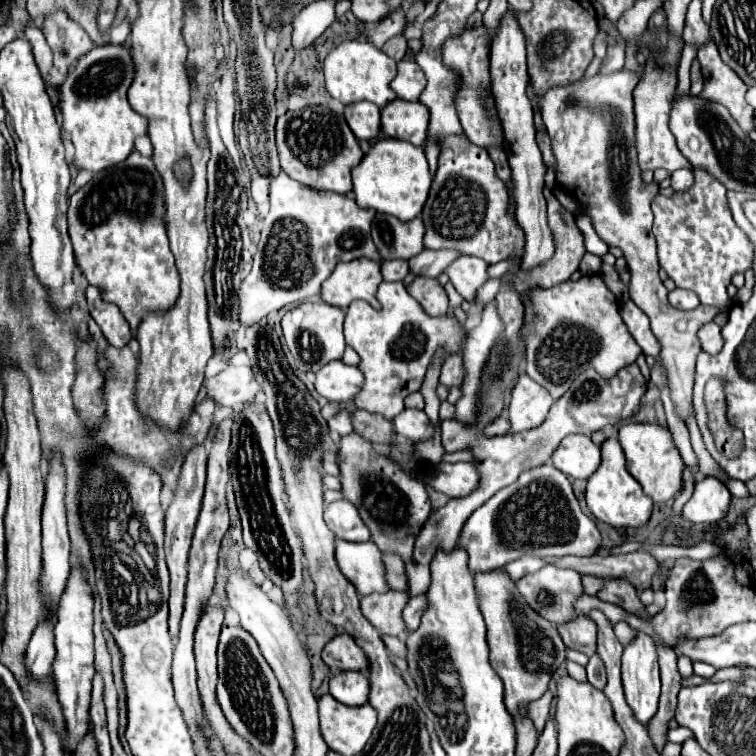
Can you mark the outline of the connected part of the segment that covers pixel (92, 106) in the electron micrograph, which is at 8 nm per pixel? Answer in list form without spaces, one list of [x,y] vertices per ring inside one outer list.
[[[102,45],[82,55],[60,85],[60,127],[76,147],[72,161],[76,169],[104,171],[124,161],[134,149],[134,139],[146,135],[148,121],[132,111],[126,99],[132,75],[130,51],[120,45]]]

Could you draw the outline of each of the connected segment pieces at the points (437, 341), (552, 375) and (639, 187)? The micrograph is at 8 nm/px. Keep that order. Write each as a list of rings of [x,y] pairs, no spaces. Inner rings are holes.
[[[382,281],[378,285],[376,297],[382,303],[380,311],[372,309],[364,301],[350,303],[344,321],[344,337],[362,359],[358,369],[364,373],[364,385],[362,391],[354,397],[356,407],[376,411],[386,419],[392,419],[404,409],[404,397],[420,389],[436,347],[444,345],[446,357],[460,351],[466,331],[458,325],[456,319],[426,315],[400,281]]]
[[[584,275],[578,281],[564,281],[552,289],[540,289],[540,295],[536,295],[536,307],[540,307],[540,327],[536,327],[536,335],[528,339],[526,373],[540,383],[552,399],[560,399],[568,391],[584,365],[598,369],[602,375],[616,375],[620,367],[634,363],[638,355],[642,355],[642,349],[620,317],[616,300],[617,297],[606,287],[600,275]]]
[[[618,71],[616,75],[594,75],[586,81],[574,81],[566,87],[552,87],[548,95],[542,97],[542,119],[552,139],[552,149],[556,155],[556,179],[564,183],[568,191],[580,201],[586,215],[592,217],[594,229],[598,235],[612,247],[620,247],[624,251],[628,269],[630,269],[630,299],[648,315],[652,333],[662,345],[662,363],[668,373],[670,397],[676,403],[678,415],[684,419],[690,413],[692,403],[692,387],[694,387],[694,363],[700,353],[700,341],[696,339],[696,331],[718,313],[716,307],[698,305],[692,311],[680,311],[672,307],[666,299],[666,287],[658,277],[658,257],[656,257],[656,239],[652,235],[652,209],[650,201],[658,193],[658,183],[644,185],[640,179],[640,169],[636,167],[636,149],[634,149],[634,103],[632,91],[638,85],[638,77],[630,71]]]

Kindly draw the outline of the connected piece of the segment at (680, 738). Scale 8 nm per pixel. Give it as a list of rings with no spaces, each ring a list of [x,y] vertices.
[[[676,727],[676,729],[668,729],[666,739],[672,743],[684,743],[686,739],[692,737],[692,731],[688,731],[686,727]]]

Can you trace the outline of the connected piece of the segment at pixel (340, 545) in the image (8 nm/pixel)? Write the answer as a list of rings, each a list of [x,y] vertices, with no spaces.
[[[334,541],[336,563],[342,575],[356,587],[360,595],[370,595],[374,591],[384,593],[388,589],[384,579],[384,563],[380,563],[380,549],[376,543],[350,543]]]

